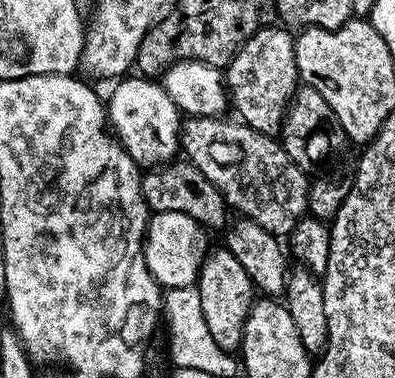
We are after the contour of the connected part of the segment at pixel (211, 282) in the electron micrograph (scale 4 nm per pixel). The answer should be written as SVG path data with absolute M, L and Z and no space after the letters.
M210 249L201 263L195 288L199 292L199 305L203 307L203 320L207 320L207 328L210 329L215 344L219 344L221 350L240 351L245 321L255 301L255 287L243 264L235 260L230 250Z

